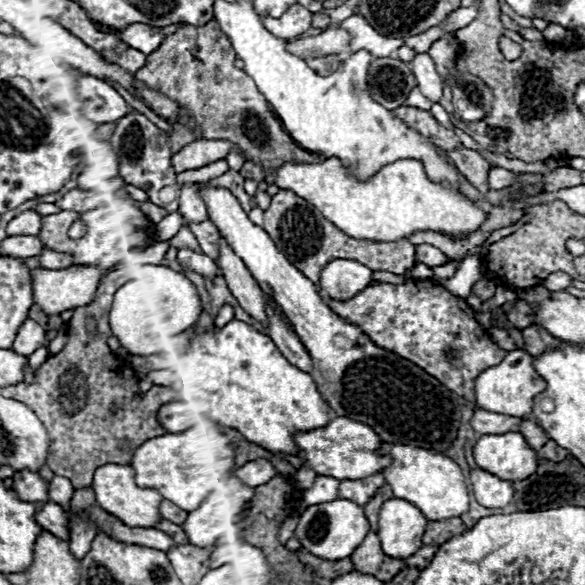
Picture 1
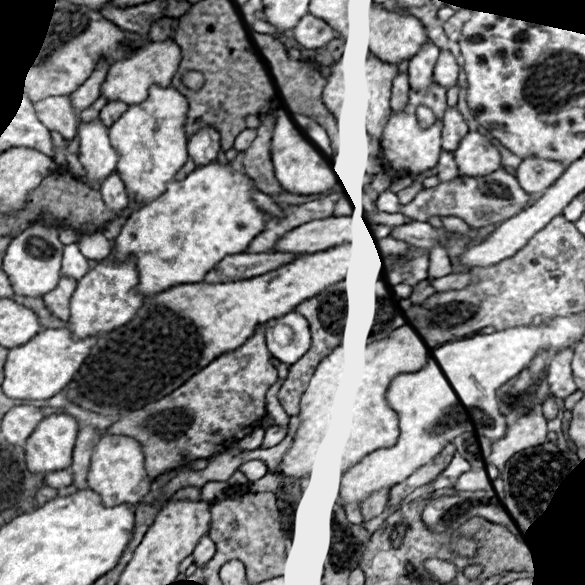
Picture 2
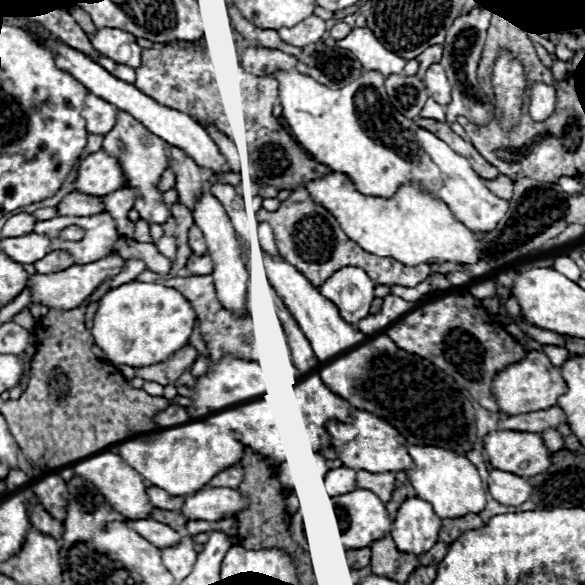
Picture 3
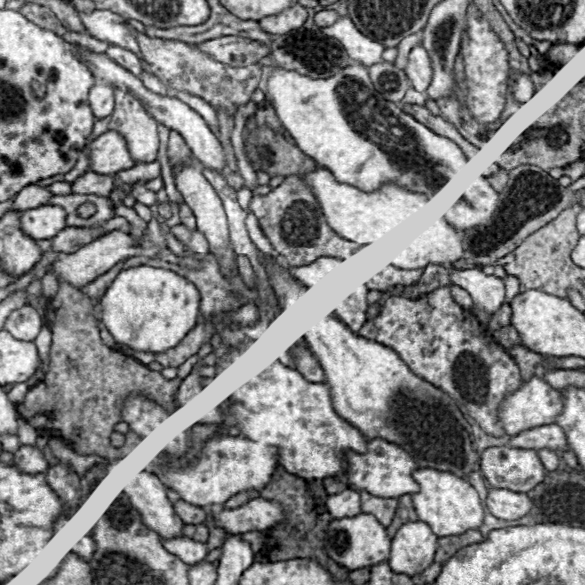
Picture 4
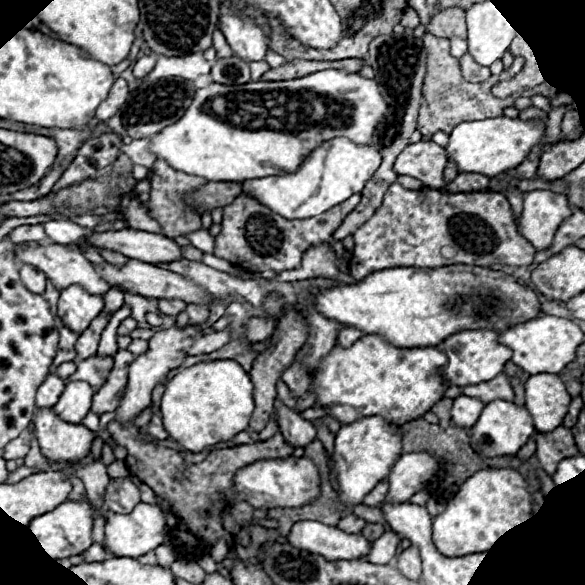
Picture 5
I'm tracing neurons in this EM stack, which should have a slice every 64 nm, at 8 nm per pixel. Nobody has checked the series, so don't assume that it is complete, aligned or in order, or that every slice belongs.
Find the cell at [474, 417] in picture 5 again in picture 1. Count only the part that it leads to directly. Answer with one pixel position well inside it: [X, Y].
[326, 489]

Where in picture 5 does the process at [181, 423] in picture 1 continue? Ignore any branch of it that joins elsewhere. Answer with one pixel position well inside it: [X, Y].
[299, 431]

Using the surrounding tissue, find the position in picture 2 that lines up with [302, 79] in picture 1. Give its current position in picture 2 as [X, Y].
[500, 370]

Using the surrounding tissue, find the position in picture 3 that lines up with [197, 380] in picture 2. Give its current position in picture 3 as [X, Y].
[408, 343]

